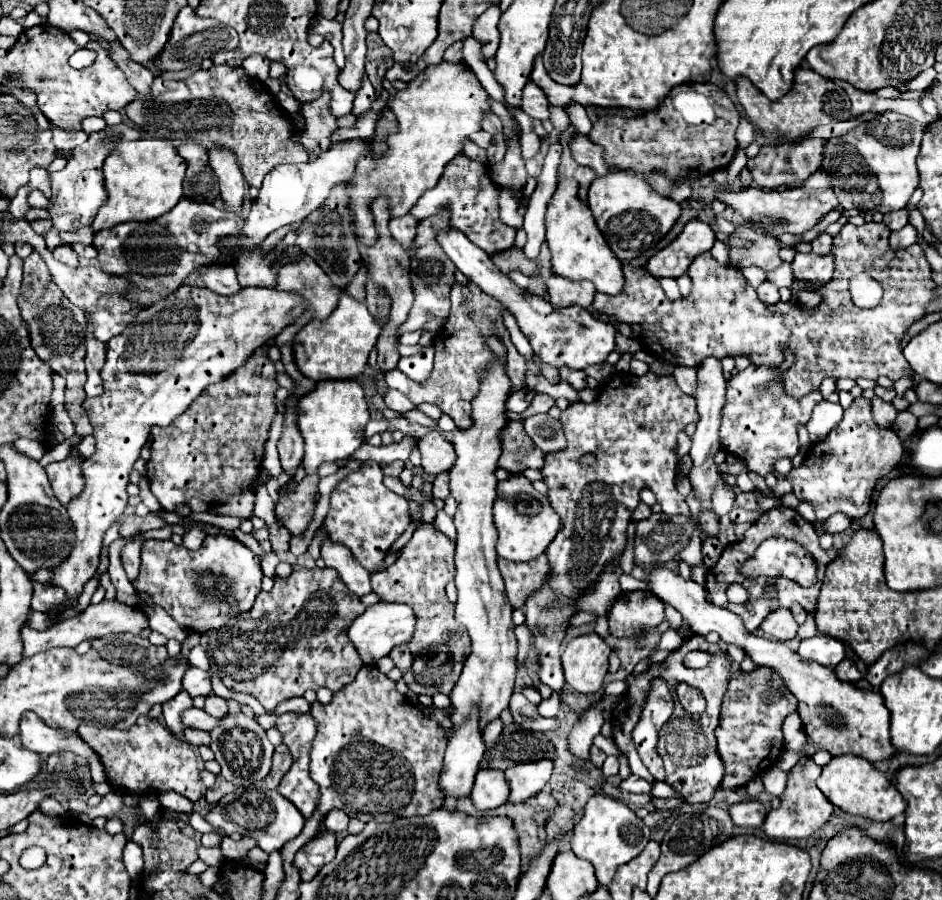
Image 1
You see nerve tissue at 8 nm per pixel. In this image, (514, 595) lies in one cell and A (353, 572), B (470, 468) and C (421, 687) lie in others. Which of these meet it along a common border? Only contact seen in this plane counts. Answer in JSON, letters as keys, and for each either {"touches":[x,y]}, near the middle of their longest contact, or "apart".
{"A":"apart","B":{"touches":[503,583]},"C":"apart"}

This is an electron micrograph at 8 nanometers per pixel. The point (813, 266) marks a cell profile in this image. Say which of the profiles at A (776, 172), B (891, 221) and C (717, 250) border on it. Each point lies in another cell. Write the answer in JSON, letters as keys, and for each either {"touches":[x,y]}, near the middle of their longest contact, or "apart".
{"A":"apart","B":"apart","C":"apart"}

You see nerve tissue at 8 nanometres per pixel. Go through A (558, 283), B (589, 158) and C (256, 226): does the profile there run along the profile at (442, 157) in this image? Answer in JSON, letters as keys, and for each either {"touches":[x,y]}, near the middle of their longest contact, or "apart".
{"A":"apart","B":"apart","C":{"touches":[355,165]}}

